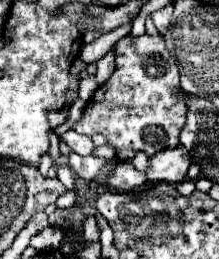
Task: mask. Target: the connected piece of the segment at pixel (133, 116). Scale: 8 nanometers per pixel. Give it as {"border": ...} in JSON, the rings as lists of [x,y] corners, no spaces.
{"border":[[[126,35],[114,45],[114,55],[116,55],[116,71],[112,77],[100,85],[90,101],[86,103],[80,121],[74,125],[76,133],[82,135],[94,135],[100,133],[108,139],[108,145],[116,149],[118,161],[130,161],[138,151],[148,151],[148,155],[154,155],[160,149],[166,147],[176,147],[180,143],[180,129],[184,127],[186,121],[186,109],[188,109],[188,97],[178,93],[180,87],[180,75],[178,67],[170,55],[170,51],[164,45],[162,35],[142,35],[142,37],[132,37]]]}

